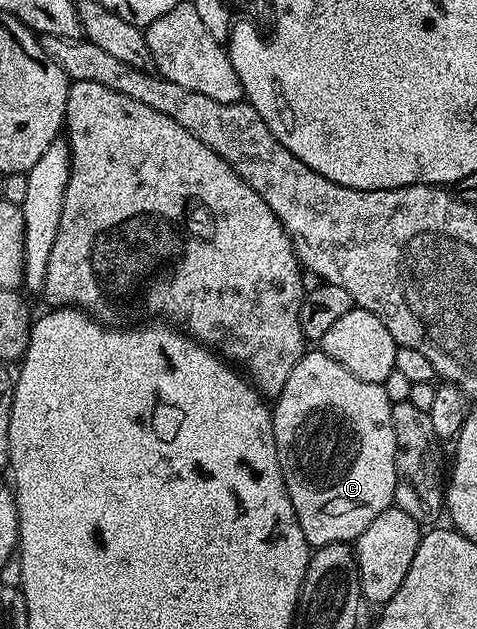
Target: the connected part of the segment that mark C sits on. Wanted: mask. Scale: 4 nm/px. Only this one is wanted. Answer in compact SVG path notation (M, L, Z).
M308 349L303 357L297 360L293 372L289 372L289 380L285 380L285 388L279 393L279 397L274 399L271 423L273 424L273 436L275 437L275 447L279 457L283 483L287 489L289 500L293 504L293 512L301 524L301 532L305 532L305 540L308 546L318 548L334 542L354 543L355 539L361 536L361 532L365 532L365 528L369 528L369 524L373 524L375 517L394 503L397 440L393 436L391 401L380 383L357 380L357 376L353 376L353 372L341 368L341 364L337 364L337 360L333 360L329 355L323 353L322 349Z

